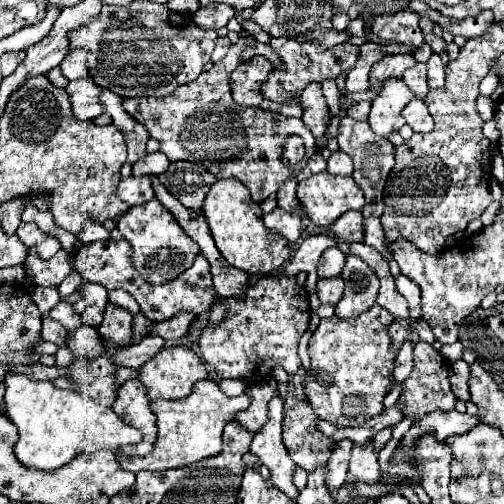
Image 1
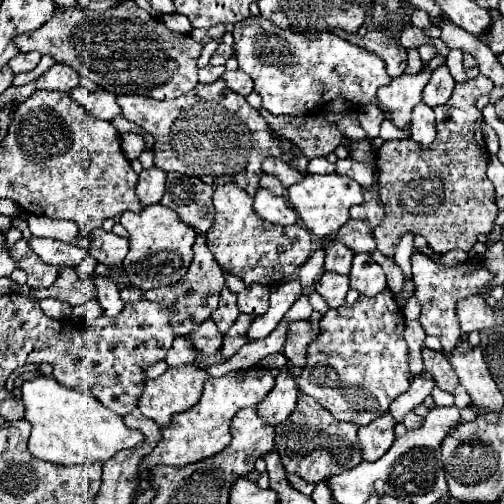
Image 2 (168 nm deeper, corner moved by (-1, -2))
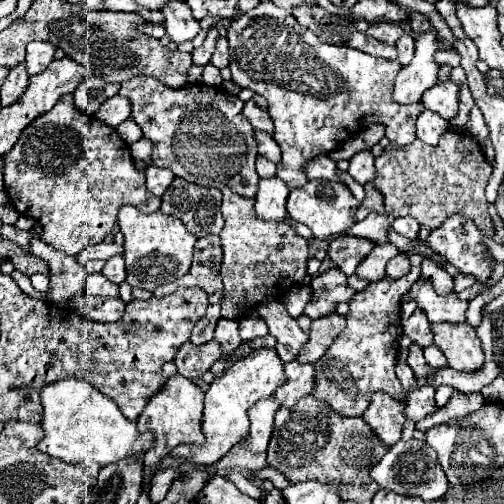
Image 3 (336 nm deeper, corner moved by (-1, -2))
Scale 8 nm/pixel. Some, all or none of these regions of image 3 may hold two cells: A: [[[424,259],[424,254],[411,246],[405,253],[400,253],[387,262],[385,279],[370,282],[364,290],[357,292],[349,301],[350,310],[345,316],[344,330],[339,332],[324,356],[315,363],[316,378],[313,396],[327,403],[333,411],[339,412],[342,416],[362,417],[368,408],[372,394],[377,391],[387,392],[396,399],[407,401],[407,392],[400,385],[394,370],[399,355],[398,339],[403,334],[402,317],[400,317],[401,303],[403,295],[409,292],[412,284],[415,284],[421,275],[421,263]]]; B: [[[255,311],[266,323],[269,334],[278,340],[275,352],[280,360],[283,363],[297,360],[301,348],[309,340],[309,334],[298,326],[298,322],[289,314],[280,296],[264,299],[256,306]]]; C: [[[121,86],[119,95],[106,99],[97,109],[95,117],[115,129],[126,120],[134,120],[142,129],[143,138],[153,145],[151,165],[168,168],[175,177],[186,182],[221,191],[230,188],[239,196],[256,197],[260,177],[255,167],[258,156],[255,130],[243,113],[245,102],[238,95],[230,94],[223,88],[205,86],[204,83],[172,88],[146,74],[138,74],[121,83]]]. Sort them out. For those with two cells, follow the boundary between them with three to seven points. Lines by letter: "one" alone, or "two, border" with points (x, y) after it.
A: two, border (404, 254), (410, 261), (409, 271), (402, 276), (385, 279)
B: one
C: two, border (119, 95), (125, 96), (131, 102), (131, 118)

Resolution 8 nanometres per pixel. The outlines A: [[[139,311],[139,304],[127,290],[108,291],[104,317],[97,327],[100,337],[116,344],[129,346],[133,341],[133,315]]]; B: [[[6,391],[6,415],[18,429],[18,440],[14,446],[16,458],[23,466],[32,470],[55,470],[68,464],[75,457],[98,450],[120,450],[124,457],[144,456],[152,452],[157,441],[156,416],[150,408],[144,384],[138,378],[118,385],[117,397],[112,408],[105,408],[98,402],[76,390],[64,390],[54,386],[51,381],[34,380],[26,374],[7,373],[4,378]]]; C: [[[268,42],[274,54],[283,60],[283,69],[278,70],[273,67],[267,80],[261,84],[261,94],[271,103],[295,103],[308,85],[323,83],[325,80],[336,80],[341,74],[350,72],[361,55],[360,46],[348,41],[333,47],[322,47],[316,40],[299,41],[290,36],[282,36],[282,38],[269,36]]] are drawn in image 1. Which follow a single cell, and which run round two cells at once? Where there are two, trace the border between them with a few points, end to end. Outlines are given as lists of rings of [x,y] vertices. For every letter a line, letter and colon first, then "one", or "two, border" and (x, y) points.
A: two, border (108, 301), (110, 300), (123, 306), (133, 314)
B: two, border (112, 408), (121, 419), (136, 428), (141, 434), (139, 441), (119, 449)
C: one

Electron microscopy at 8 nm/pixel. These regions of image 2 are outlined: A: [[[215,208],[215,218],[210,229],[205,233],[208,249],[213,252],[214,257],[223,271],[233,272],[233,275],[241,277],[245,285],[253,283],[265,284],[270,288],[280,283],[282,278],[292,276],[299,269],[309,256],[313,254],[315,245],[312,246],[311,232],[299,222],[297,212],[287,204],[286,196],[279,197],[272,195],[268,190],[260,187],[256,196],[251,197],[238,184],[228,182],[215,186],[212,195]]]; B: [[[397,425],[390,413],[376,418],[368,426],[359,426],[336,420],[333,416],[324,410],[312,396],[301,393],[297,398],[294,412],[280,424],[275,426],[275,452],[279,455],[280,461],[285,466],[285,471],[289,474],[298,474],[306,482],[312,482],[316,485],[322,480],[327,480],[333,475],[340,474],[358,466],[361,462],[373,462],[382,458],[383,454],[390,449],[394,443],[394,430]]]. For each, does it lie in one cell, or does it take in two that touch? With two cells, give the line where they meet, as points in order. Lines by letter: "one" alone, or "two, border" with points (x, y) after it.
A: two, border (253, 197), (252, 207), (261, 219), (275, 225), (289, 225), (298, 222)
B: two, border (358, 427), (356, 437), (360, 448), (361, 461)

